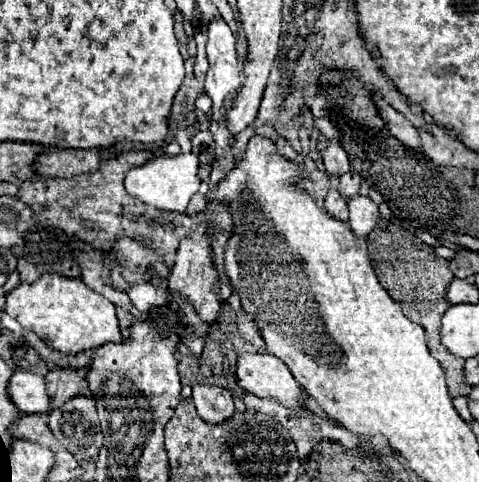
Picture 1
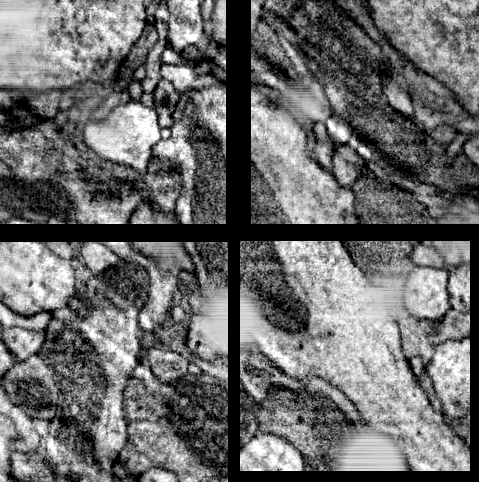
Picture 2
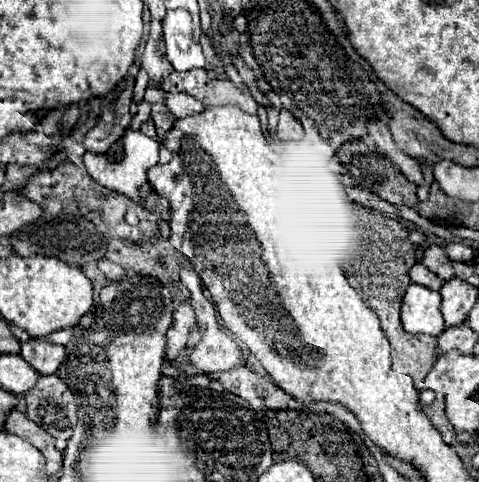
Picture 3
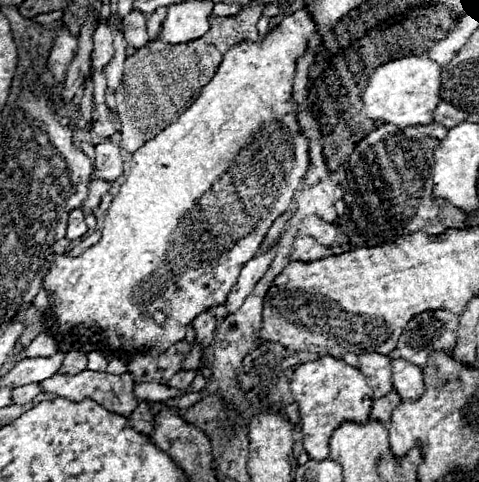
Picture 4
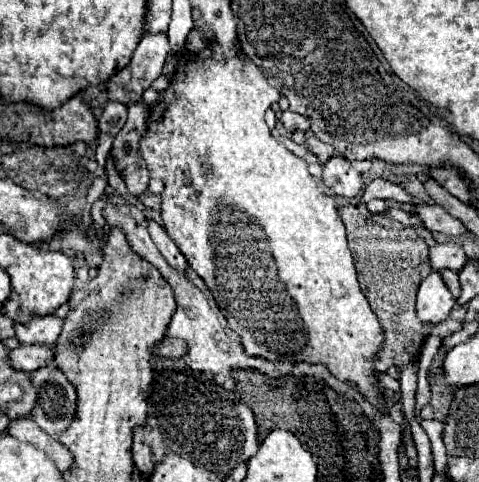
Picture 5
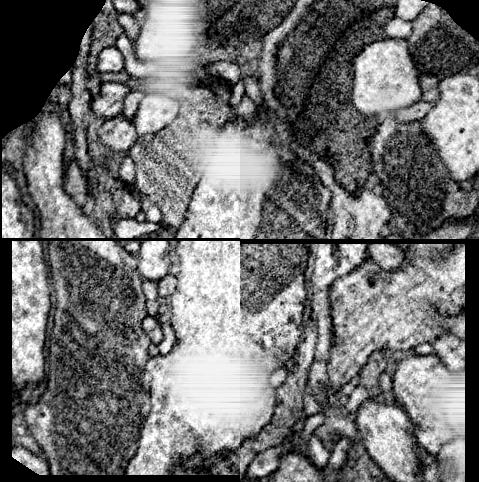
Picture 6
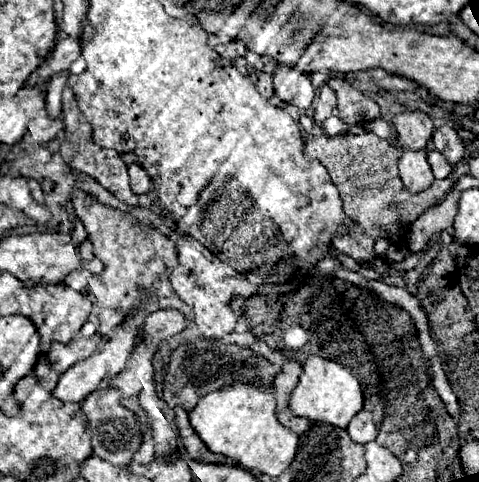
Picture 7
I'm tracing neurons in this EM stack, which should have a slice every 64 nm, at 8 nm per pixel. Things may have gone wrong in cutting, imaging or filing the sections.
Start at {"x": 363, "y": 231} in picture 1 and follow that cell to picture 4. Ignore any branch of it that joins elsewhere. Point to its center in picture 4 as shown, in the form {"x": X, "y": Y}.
{"x": 109, "y": 163}

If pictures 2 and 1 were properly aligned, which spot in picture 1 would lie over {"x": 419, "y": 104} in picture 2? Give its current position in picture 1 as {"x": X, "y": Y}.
{"x": 433, "y": 147}

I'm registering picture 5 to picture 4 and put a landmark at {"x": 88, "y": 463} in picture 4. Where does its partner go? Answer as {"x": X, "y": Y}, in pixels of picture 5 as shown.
{"x": 74, "y": 37}

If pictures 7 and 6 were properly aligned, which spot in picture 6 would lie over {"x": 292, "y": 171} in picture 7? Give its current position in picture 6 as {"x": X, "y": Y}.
{"x": 211, "y": 223}

